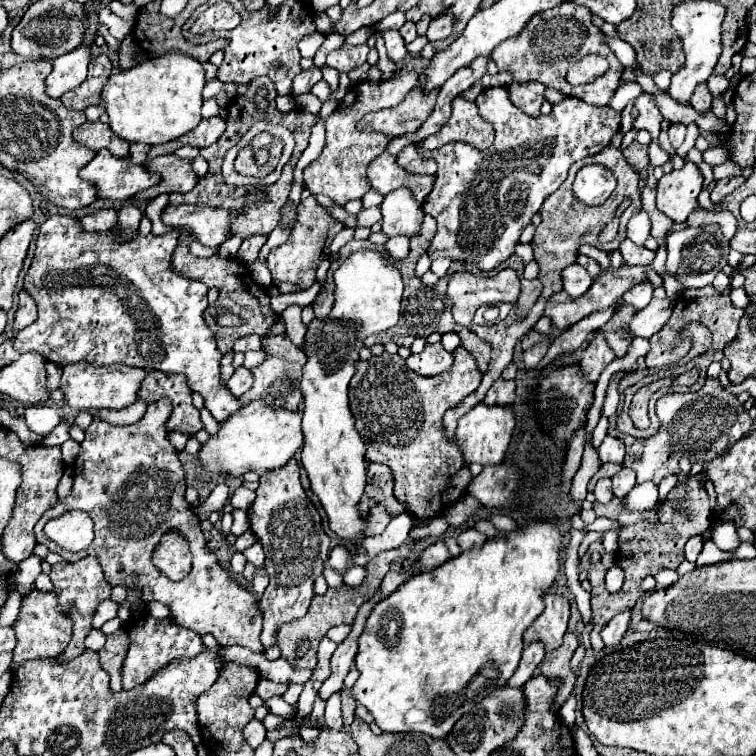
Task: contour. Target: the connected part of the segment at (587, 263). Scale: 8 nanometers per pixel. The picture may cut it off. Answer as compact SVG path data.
M580 255L580 257L578 257L578 263L580 263L580 265L590 273L590 277L594 277L594 279L598 279L598 275L602 273L600 265L598 265L594 259L586 257L586 255Z

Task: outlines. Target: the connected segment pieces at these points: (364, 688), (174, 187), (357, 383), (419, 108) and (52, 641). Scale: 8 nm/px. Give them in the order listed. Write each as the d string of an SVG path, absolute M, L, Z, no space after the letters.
M530 519L516 533L506 533L506 535L494 537L482 549L464 551L460 557L454 557L454 559L446 561L444 565L440 565L440 567L436 567L432 571L426 571L426 573L410 577L402 587L398 587L398 591L394 591L388 599L380 601L372 609L372 613L370 613L370 617L366 621L366 629L364 629L360 641L358 641L358 653L356 653L354 663L356 663L358 671L360 671L360 677L354 683L354 687L352 687L352 695L354 695L354 699L358 703L362 703L372 713L374 723L384 733L426 733L426 735L430 735L434 739L444 739L452 731L454 723L466 711L470 711L474 705L478 705L494 689L506 685L506 681L512 677L512 673L518 669L518 663L520 663L522 633L542 613L542 609L544 609L542 595L554 583L554 577L558 573L558 559L560 559L558 551L560 551L560 545L562 545L562 533L560 533L560 523L558 521Z
M162 155L162 157L156 157L156 161L148 161L146 163L148 169L156 171L162 175L162 181L146 191L140 191L136 195L136 199L142 199L142 201L150 201L162 193L186 193L190 191L196 183L198 183L198 177L192 169L192 159L180 159L176 155Z
M462 345L454 351L452 369L434 377L416 375L406 367L404 359L398 353L384 353L380 357L370 357L368 361L356 361L356 373L350 381L350 411L356 419L356 431L368 445L366 461L386 463L392 469L396 483L394 495L400 503L406 505L406 513L410 513L418 521L428 521L442 515L448 507L458 503L468 491L468 485L472 481L470 467L466 465L460 447L456 443L450 443L450 439L446 437L442 417L450 407L458 405L464 397L468 397L480 385L480 381L482 373L476 365L476 359Z
M416 85L398 107L382 109L376 113L368 113L360 125L364 131L380 131L386 135L404 135L416 131L434 111L436 95L440 89L432 89L432 93L424 93L420 85Z
M32 591L28 597L22 599L22 607L20 607L18 621L14 623L14 631L16 631L18 645L14 649L12 665L20 665L28 659L58 657L58 653L64 653L72 637L72 619L64 611L60 611L54 593Z

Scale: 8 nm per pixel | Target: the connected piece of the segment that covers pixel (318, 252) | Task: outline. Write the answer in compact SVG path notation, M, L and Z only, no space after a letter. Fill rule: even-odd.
M310 195L306 199L302 199L302 203L298 205L298 221L288 237L286 243L282 243L280 247L272 249L272 255L268 255L268 269L272 271L272 279L274 285L282 291L282 293L292 293L292 291L304 291L308 287L314 285L316 281L316 269L318 265L330 257L330 243L332 237L342 229L342 225L332 219L324 207L320 207L316 203L316 199Z

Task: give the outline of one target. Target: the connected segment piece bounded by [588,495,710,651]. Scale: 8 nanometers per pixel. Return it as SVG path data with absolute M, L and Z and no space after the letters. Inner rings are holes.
M706 495L700 497L698 501L698 521L690 519L684 521L682 517L674 517L672 513L672 505L670 505L672 497L666 497L664 501L658 501L656 507L648 509L648 511L626 511L624 509L624 501L614 497L610 503L602 505L602 503L594 503L594 511L598 517L608 517L612 521L618 521L618 551L616 551L616 559L614 565L620 567L624 571L624 585L620 591L610 593L604 587L602 575L604 569L598 565L590 565L588 569L588 581L592 585L592 631L590 631L590 641L594 651L600 651L604 647L604 641L600 637L602 627L620 611L624 609L632 609L636 605L636 601L644 595L644 591L640 589L640 583L644 577L648 575L656 575L662 569L678 569L678 565L684 561L684 545L690 537L694 537L696 533L702 533L702 529L710 523L710 503L706 501Z

